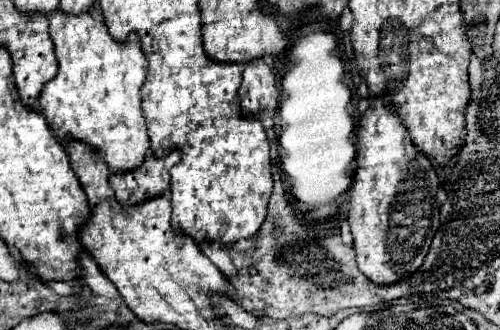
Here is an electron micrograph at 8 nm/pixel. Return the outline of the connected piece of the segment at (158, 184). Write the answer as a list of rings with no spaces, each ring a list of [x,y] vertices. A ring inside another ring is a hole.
[[[178,150],[162,158],[146,158],[144,164],[126,174],[110,176],[110,186],[116,192],[120,204],[134,206],[146,202],[148,198],[162,196],[170,188],[170,168],[180,162],[182,154]]]

